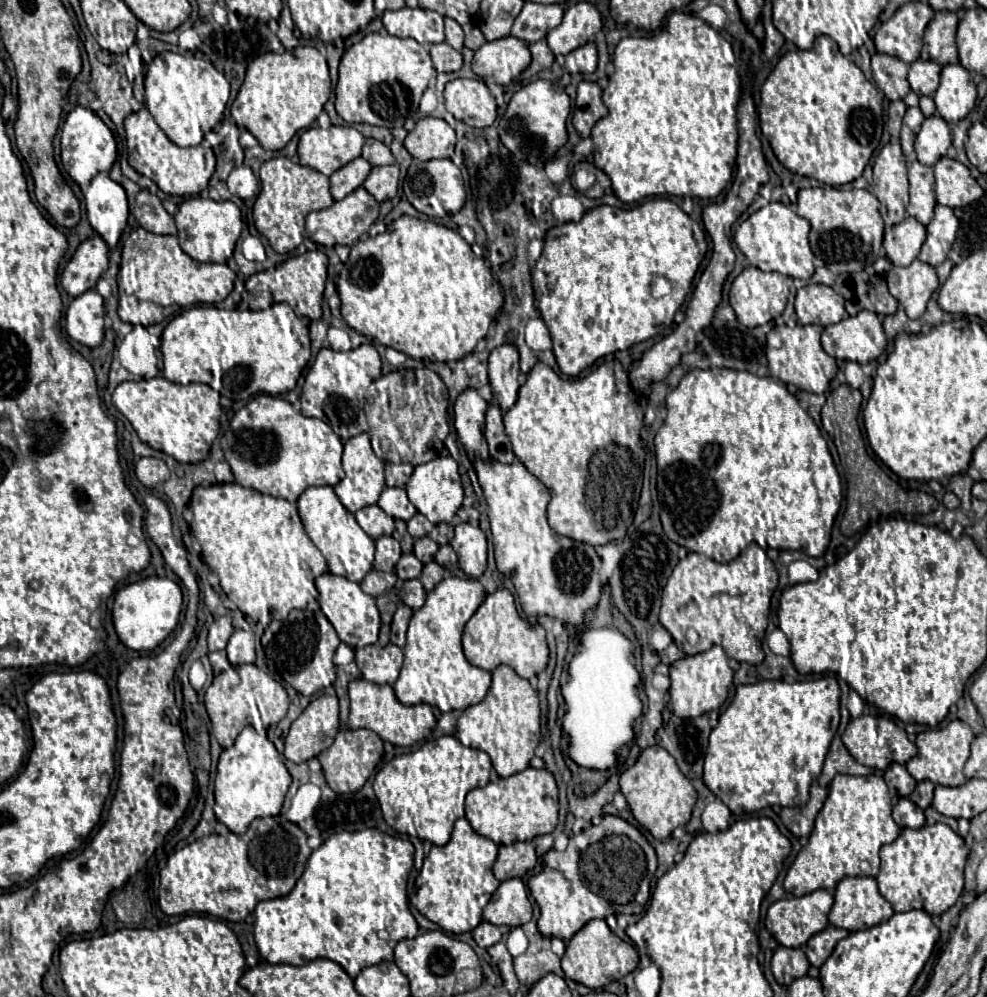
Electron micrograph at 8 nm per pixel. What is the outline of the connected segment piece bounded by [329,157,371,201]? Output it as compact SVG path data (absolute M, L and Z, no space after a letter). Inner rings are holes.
M357 157L351 163L347 163L345 167L337 169L329 177L331 179L331 195L333 195L333 199L339 201L339 199L347 197L349 193L353 193L357 187L361 187L365 177L369 175L369 171L371 171L371 165L363 157Z

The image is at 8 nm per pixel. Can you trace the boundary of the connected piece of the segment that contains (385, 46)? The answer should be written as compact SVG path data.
M387 33L365 35L341 57L335 109L347 123L367 123L387 129L403 127L407 117L415 117L419 99L431 79L435 79L435 73L427 49L415 39L399 39Z

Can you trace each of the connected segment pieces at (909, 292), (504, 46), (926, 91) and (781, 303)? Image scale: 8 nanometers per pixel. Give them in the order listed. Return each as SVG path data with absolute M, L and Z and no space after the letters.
M915 259L909 267L891 267L885 279L889 293L903 305L909 319L919 319L925 313L927 301L939 287L935 269L919 259Z
M509 35L479 47L473 57L473 71L479 77L493 77L499 85L509 85L529 63L531 53L527 43Z
M919 59L909 65L909 85L919 97L923 95L931 97L939 87L939 79L941 79L941 65L933 61Z
M755 267L743 269L743 273L733 281L731 291L729 291L729 303L731 303L739 323L745 327L757 327L757 325L769 323L771 319L777 319L787 305L787 297L789 297L787 277L783 277L779 273L765 273Z

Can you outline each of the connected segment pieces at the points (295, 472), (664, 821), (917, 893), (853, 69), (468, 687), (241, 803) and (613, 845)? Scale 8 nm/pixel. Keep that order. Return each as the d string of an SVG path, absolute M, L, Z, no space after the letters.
M259 395L235 413L229 423L231 433L225 459L231 465L235 483L263 495L281 497L295 503L311 485L337 485L343 477L343 443L333 429L313 417L303 417L285 399Z
M647 747L641 751L637 763L621 775L619 785L637 823L657 841L671 839L673 831L677 827L685 827L685 823L691 819L697 793L691 781L679 771L675 759L661 747Z
M945 823L925 825L921 829L903 829L901 835L891 843L881 847L881 871L877 875L879 893L891 903L895 913L905 913L913 909L923 909L929 915L941 915L955 905L963 891L963 867L967 861L969 849L963 839Z
M821 35L815 39L813 49L790 51L779 59L773 73L761 87L759 121L763 137L771 143L773 153L783 167L791 173L839 187L859 179L877 149L883 131L881 103L883 99L879 91L865 79L861 69L839 53L837 43L831 37Z
M451 577L441 581L429 595L425 605L413 613L407 645L403 647L405 663L397 679L395 695L403 705L427 703L437 707L441 713L467 709L475 703L481 703L491 687L491 673L479 667L473 667L461 647L461 635L465 623L473 617L477 607L483 603L485 591L477 579L459 579Z
M245 727L235 745L223 749L215 777L215 815L231 833L245 833L255 817L279 815L291 785L291 775L283 761L269 737L259 735L253 727Z
M605 817L599 825L583 829L569 839L563 853L551 849L543 859L543 871L533 875L527 887L541 909L537 921L541 935L561 941L569 941L591 919L643 913L649 901L649 885L657 869L657 857L647 839L635 827L615 817Z

